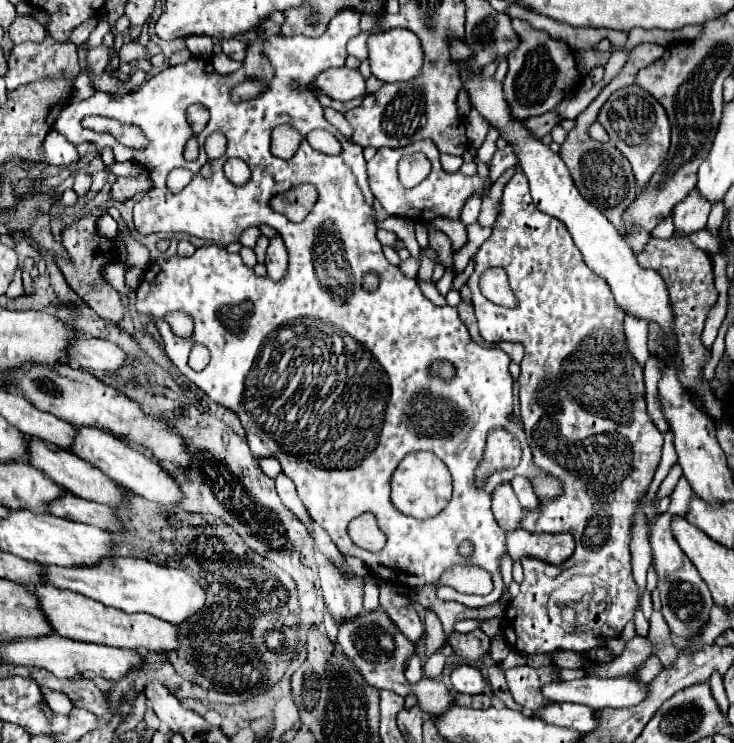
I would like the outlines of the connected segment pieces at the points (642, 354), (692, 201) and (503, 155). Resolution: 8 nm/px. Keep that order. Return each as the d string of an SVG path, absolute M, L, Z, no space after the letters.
M627 315L625 317L625 337L627 337L627 349L629 353L639 361L639 365L645 365L651 357L647 349L647 323Z
M693 189L693 193L685 201L681 201L681 205L677 205L673 209L675 231L679 231L683 235L691 235L695 231L705 229L709 211L711 211L711 205L705 199L701 199L697 195L697 191Z
M507 145L503 149L497 149L491 163L489 163L489 173L491 173L491 181L497 181L501 177L503 171L507 171L509 167L517 165L517 155L513 151L513 145Z

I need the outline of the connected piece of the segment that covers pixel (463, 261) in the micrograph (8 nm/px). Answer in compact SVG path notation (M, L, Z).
M477 222L466 227L467 241L459 251L459 259L455 264L457 273L462 273L473 254L492 233L491 227L481 227Z

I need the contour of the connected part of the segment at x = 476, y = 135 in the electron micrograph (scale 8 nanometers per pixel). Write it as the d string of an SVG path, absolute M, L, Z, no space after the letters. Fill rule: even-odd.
M471 107L471 113L467 115L467 139L469 139L469 145L479 149L481 143L485 141L485 135L487 135L489 127L491 127L489 121L483 119L483 115L475 107Z

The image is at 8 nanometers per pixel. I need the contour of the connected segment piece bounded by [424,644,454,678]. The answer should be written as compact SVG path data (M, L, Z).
M449 644L431 655L424 666L425 676L427 678L438 677L443 672L446 658L452 655L454 655L454 650Z

